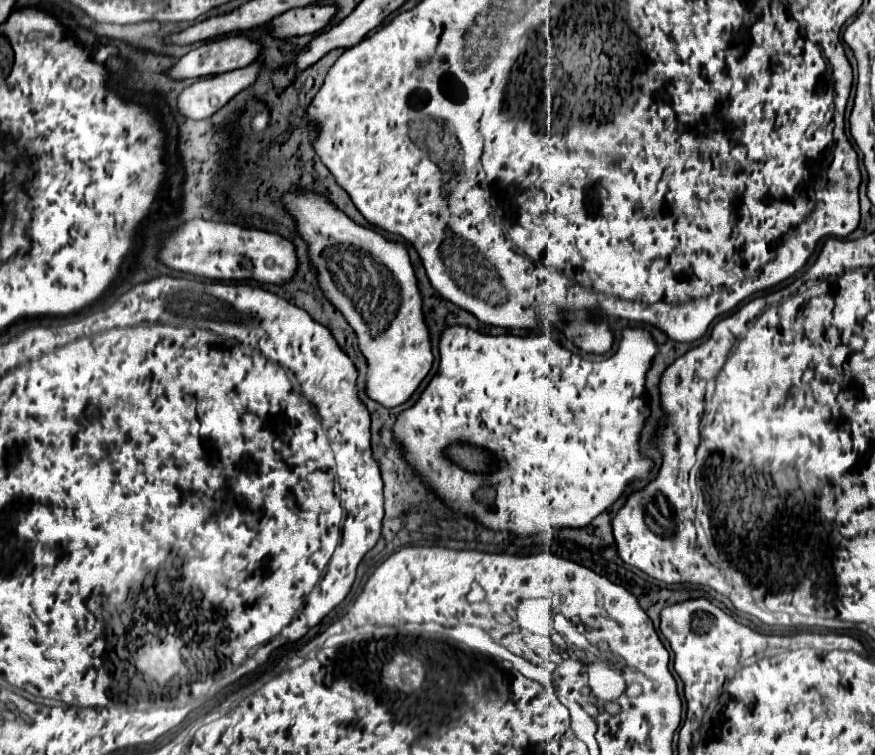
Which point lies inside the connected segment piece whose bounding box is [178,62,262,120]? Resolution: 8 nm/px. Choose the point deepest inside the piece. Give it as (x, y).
(203, 98)

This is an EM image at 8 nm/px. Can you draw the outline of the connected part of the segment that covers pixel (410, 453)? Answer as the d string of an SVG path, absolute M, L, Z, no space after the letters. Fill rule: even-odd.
M452 326L452 328L446 328L444 334L442 334L442 338L440 338L440 370L438 370L438 374L430 380L430 384L422 392L420 400L412 408L404 410L398 416L398 420L394 424L394 432L404 442L406 460L410 464L414 464L414 468L418 470L418 474L422 476L422 480L428 482L454 510L472 514L484 526L488 526L492 530L512 530L516 536L530 536L530 534L548 532L552 528L562 528L562 526L582 528L582 526L588 526L592 522L592 518L596 518L608 506L612 506L622 496L622 492L624 492L624 488L628 486L630 480L644 476L652 468L652 462L646 460L640 454L640 450L638 450L638 436L640 436L640 430L644 426L646 416L648 416L644 378L646 378L646 372L650 368L650 360L654 358L654 354L656 354L656 344L654 344L652 336L648 332L644 332L644 330L640 330L640 328L628 328L628 330L624 330L624 336L620 340L620 346L618 346L618 350L610 358L600 360L600 362L588 362L588 360L582 360L580 356L574 356L572 352L564 350L552 338L549 332L536 334L536 336L506 334L499 335L496 338L495 335L474 332L474 330L464 328L464 326ZM462 440L472 442L476 446L484 446L490 452L494 452L496 456L502 456L504 458L504 468L500 472L492 474L492 476L480 476L480 474L468 474L462 468L458 468L458 466L450 464L448 460L444 460L442 458L442 450L448 444L462 442ZM490 486L496 488L496 497L493 504L485 505L480 503L478 496L476 496L478 490Z

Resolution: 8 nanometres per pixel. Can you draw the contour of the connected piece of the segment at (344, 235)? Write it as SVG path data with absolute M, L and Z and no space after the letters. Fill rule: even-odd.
M286 194L284 202L298 222L298 232L308 242L310 258L318 268L320 288L358 334L360 350L370 368L368 396L388 408L404 404L434 364L422 294L406 248L370 228L358 226L320 194ZM328 248L330 262L326 256Z

